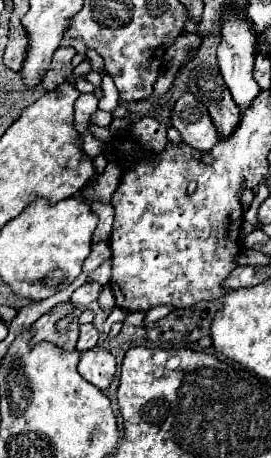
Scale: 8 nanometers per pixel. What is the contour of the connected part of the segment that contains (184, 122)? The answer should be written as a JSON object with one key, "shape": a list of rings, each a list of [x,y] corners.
{"shape":[[[189,92],[173,106],[173,128],[181,132],[183,142],[197,150],[211,150],[221,140],[207,108]]]}

